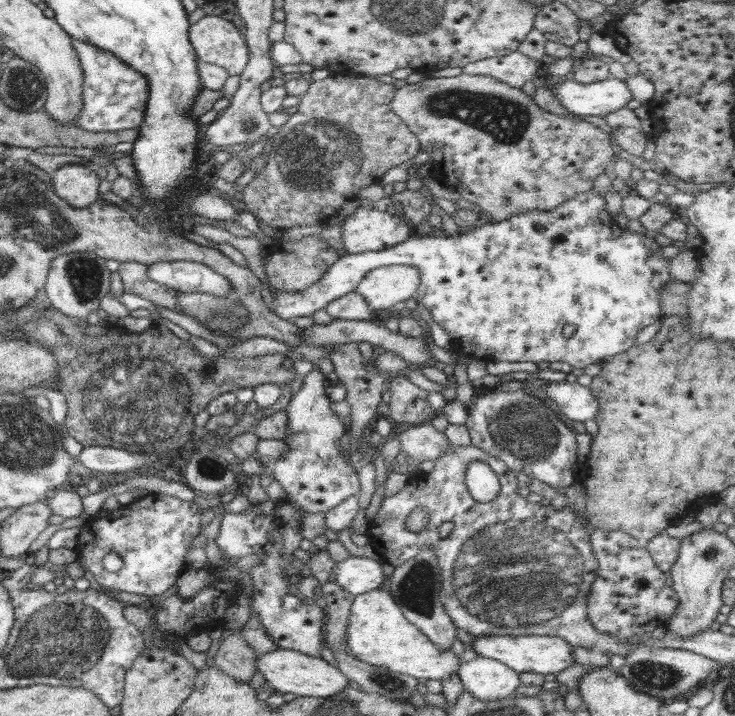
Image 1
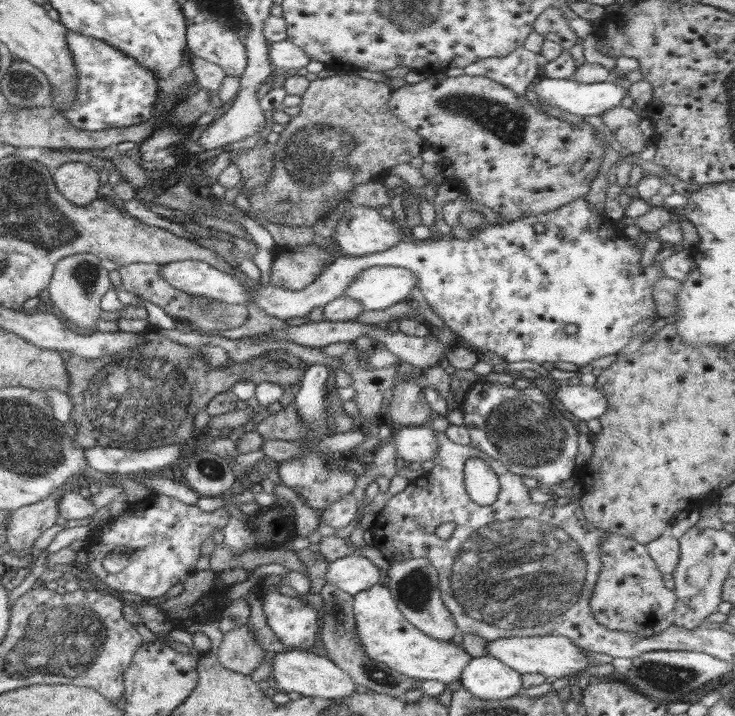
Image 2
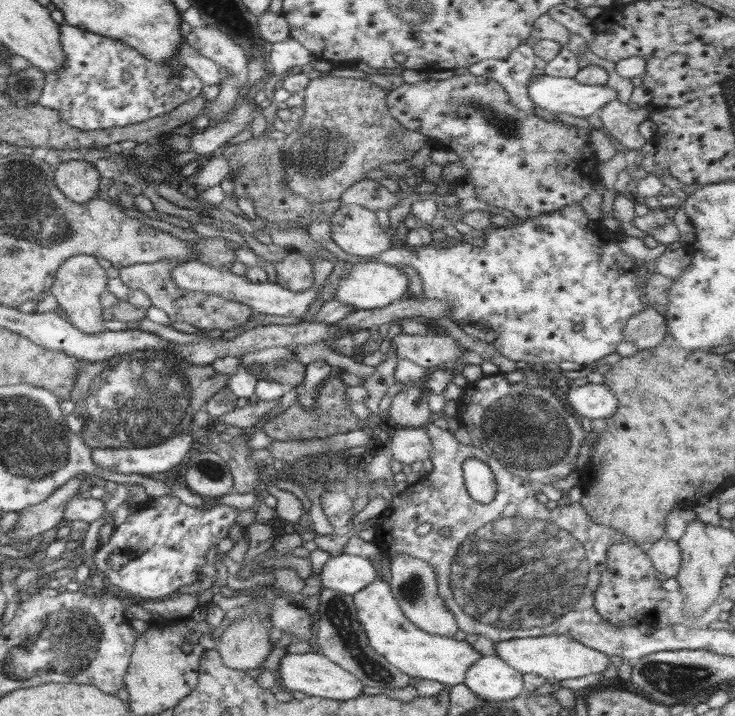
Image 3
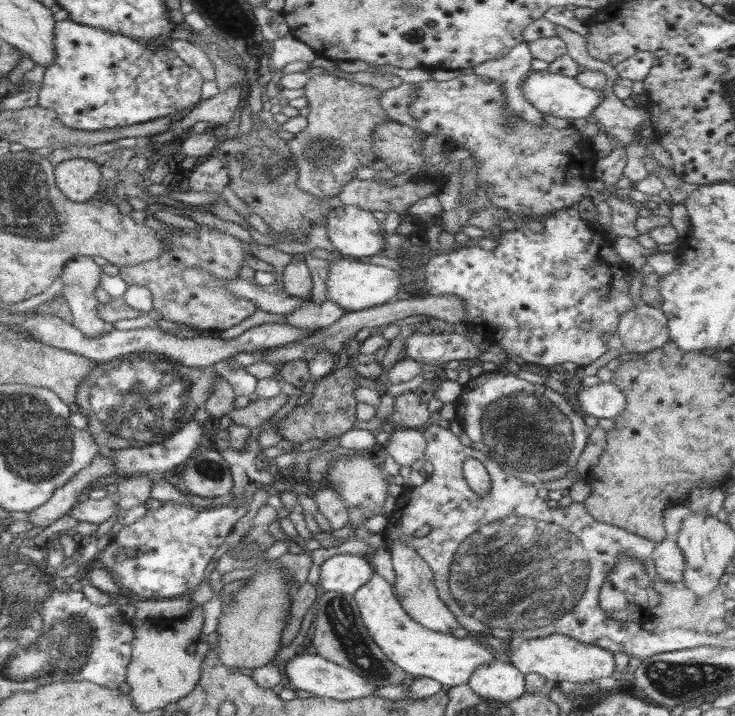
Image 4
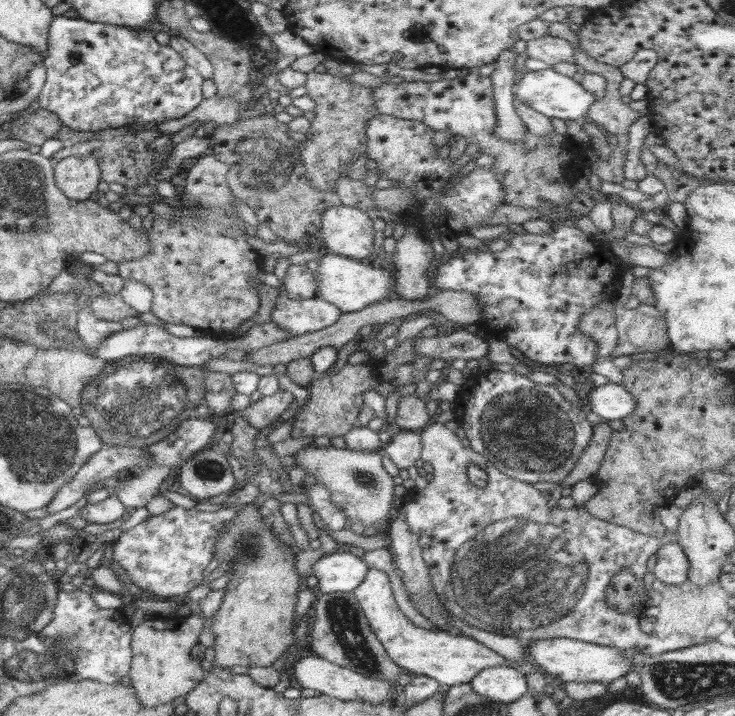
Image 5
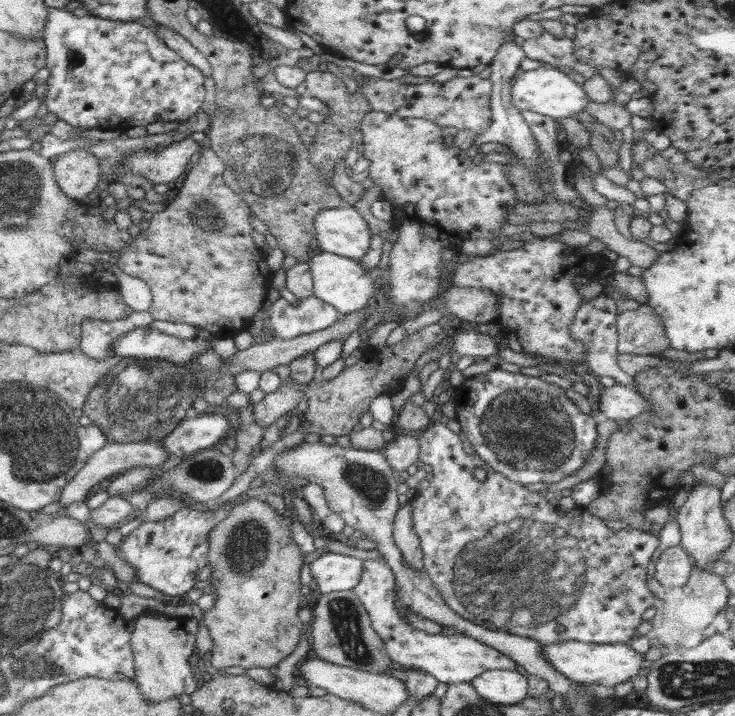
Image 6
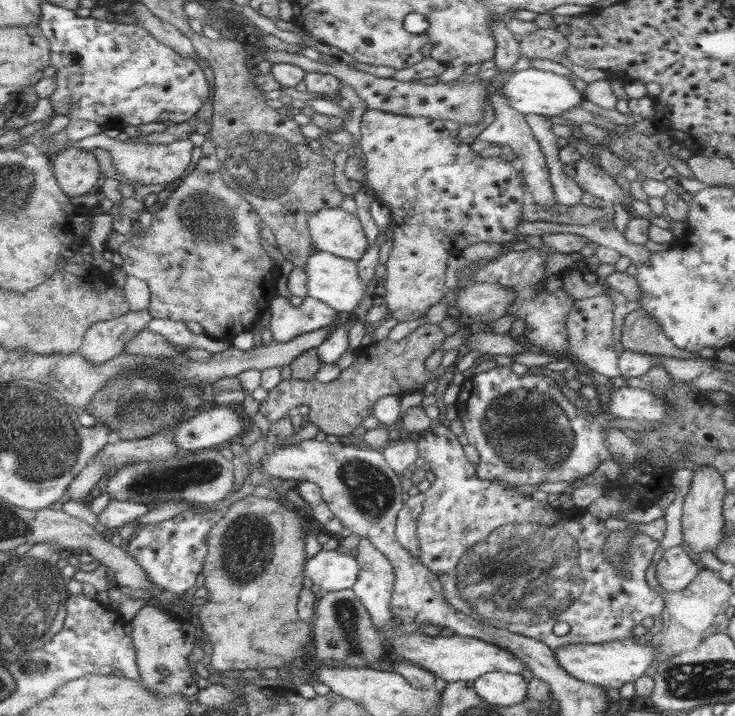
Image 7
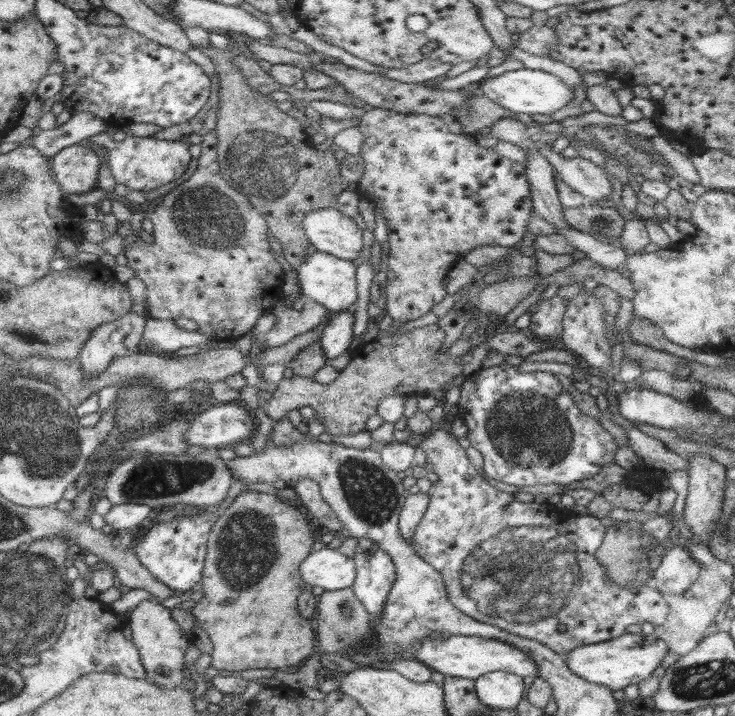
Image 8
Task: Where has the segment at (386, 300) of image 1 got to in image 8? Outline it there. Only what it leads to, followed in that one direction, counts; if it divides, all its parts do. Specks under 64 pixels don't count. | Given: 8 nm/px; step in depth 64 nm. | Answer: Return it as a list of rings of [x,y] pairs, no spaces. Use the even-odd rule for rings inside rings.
[[[311,250],[301,266],[296,269],[303,298],[308,297],[324,305],[324,308],[330,310],[332,314],[353,308],[354,302],[358,299],[355,269],[356,265],[353,262],[341,260],[332,254]]]

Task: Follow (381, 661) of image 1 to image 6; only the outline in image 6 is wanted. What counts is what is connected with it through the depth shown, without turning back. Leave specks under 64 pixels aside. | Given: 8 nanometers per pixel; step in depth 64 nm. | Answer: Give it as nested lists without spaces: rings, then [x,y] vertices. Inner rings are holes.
[[[381,557],[363,561],[362,566],[362,577],[353,591],[368,612],[373,630],[382,640],[387,656],[396,667],[420,670],[447,685],[472,682],[488,670],[520,670],[516,661],[474,638],[459,633],[444,636],[441,633],[427,634],[422,630],[414,630],[395,610],[395,576],[387,562]]]

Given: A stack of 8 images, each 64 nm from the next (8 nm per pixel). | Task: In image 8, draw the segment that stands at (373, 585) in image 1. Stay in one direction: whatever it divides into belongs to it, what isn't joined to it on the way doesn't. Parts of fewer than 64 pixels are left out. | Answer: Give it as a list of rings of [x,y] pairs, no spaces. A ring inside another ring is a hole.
[[[326,546],[308,554],[308,557],[300,563],[299,573],[306,584],[310,584],[312,587],[320,586],[326,591],[333,591],[353,586],[356,578],[356,566],[351,558],[340,553],[338,549]]]

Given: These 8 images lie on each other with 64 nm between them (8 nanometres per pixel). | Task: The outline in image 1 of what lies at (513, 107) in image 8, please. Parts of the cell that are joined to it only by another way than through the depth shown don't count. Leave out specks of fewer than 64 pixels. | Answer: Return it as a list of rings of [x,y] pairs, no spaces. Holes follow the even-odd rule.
[[[613,76],[600,82],[581,83],[574,79],[547,79],[554,98],[573,115],[601,116],[626,107],[632,99],[626,81]]]

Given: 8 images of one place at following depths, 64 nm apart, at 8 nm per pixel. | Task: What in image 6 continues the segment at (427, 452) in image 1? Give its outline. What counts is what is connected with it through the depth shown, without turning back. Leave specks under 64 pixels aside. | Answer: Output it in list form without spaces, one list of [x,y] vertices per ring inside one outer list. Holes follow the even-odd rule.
[[[406,434],[396,435],[381,449],[388,464],[402,474],[419,459],[419,450],[418,440]]]

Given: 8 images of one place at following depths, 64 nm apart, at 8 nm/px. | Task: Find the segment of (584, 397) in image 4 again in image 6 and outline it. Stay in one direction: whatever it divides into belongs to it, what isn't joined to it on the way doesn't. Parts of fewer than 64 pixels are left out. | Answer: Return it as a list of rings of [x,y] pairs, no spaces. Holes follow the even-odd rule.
[[[614,385],[600,391],[600,412],[608,419],[630,420],[653,410],[648,397],[629,386]]]

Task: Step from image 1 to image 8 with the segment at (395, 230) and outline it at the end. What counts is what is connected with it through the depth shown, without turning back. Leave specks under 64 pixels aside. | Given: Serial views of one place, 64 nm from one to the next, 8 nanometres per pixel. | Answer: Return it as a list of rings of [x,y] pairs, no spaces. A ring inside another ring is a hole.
[[[334,207],[308,212],[302,226],[312,250],[349,262],[356,262],[362,252],[362,232]]]

